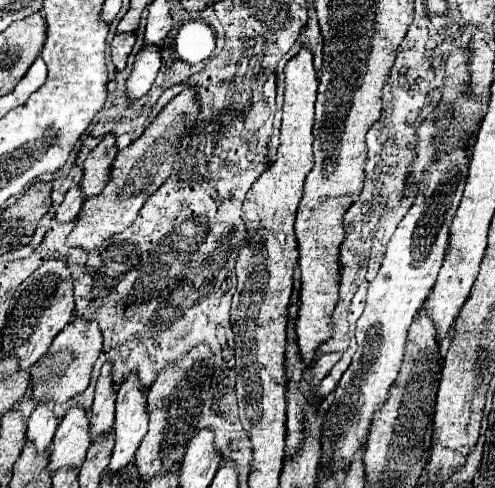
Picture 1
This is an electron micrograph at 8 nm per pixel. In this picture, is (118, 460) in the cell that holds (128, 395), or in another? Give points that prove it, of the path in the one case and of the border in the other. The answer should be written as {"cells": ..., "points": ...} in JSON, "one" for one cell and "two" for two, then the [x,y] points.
{"cells":"one","points":[[125,455]]}

